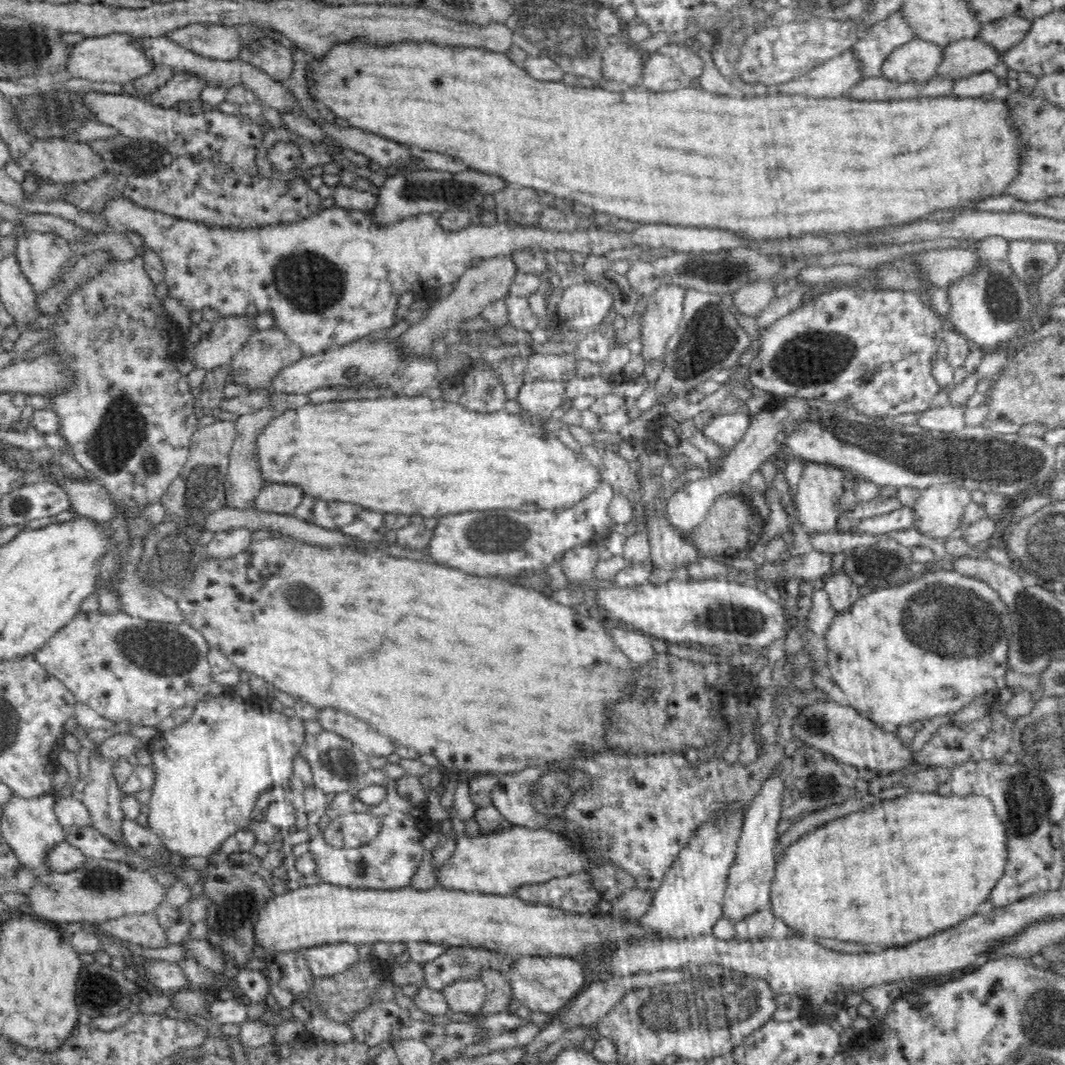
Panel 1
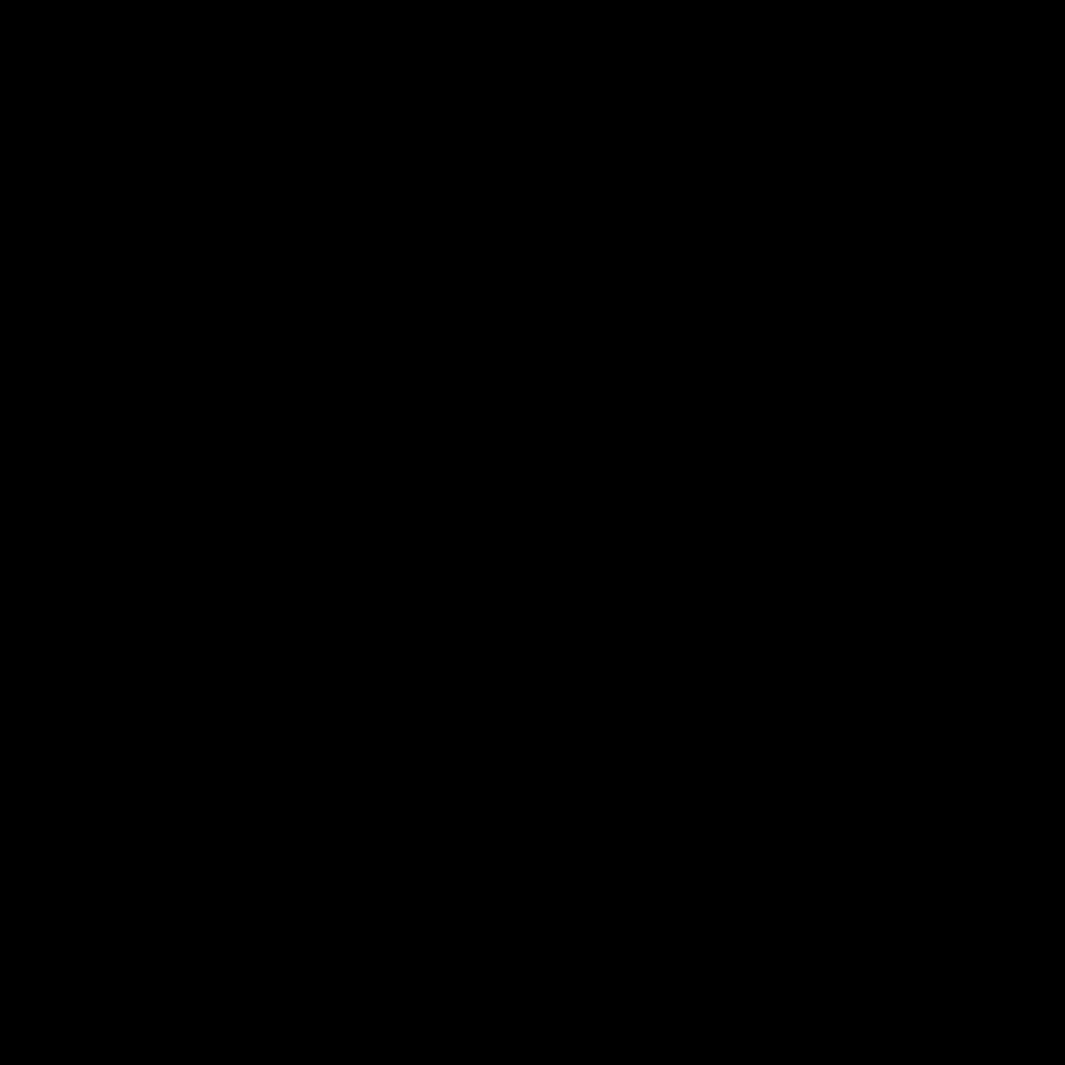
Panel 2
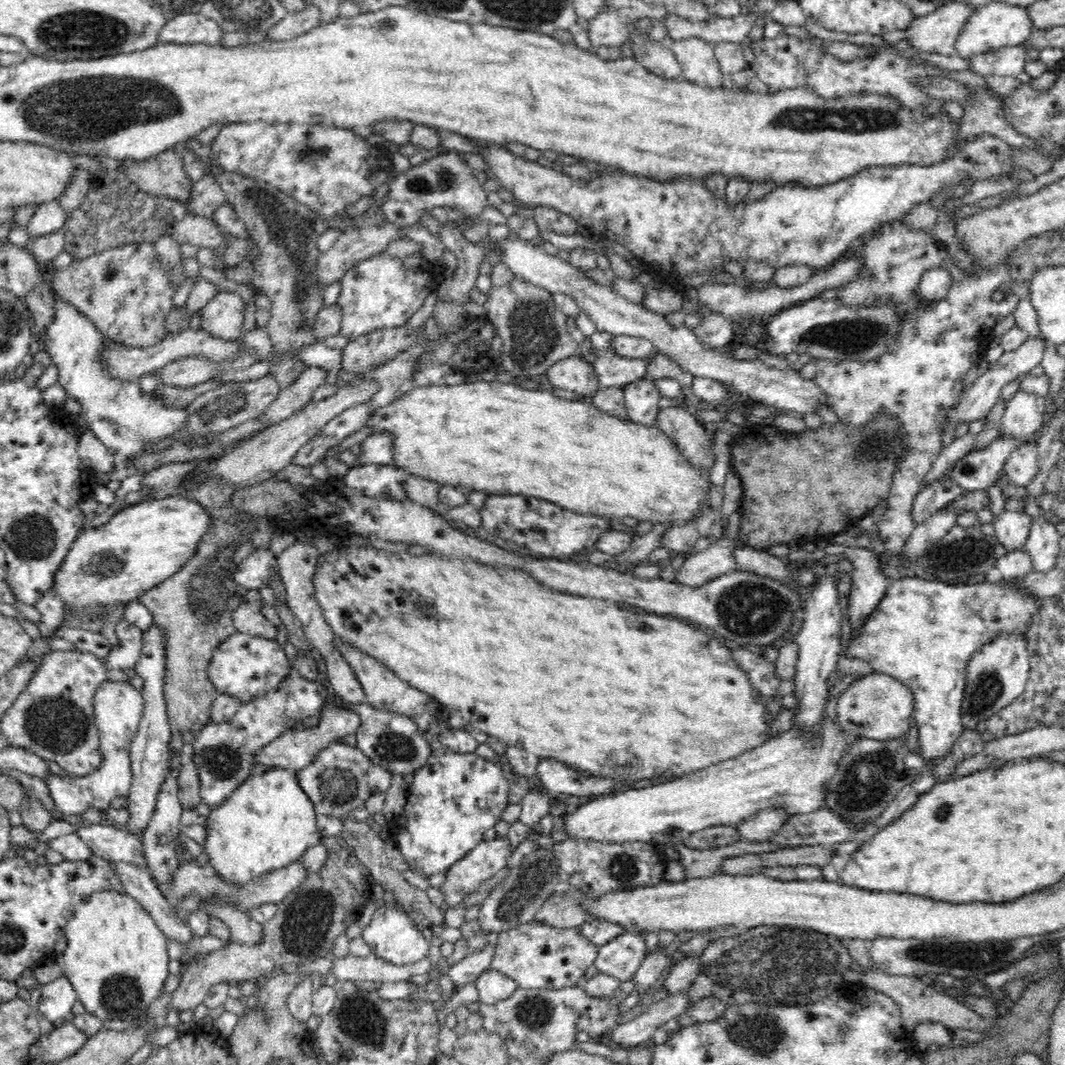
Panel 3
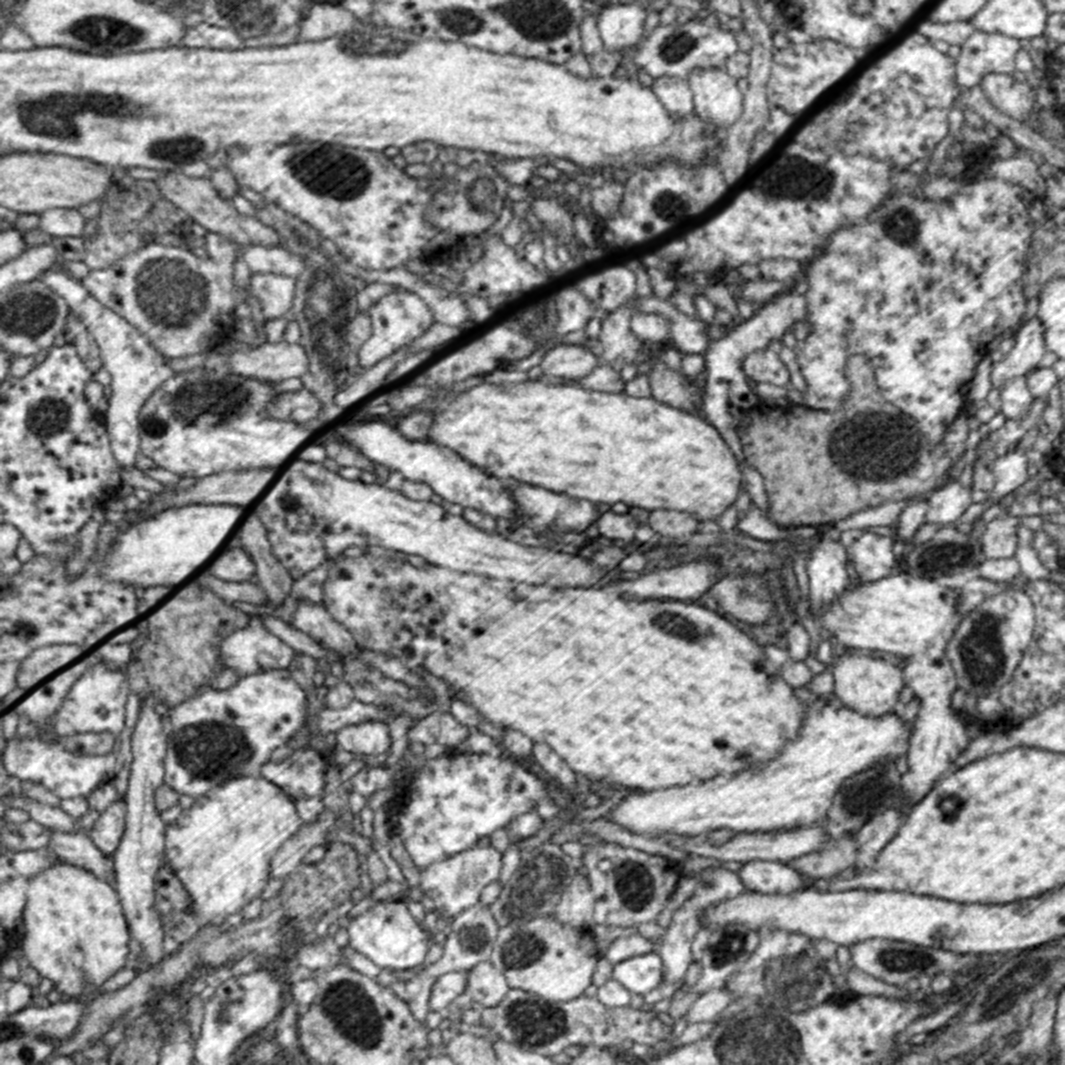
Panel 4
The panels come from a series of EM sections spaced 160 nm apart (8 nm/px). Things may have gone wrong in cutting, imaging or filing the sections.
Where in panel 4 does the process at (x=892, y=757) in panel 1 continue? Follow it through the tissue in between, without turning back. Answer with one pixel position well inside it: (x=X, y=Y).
(x=866, y=684)

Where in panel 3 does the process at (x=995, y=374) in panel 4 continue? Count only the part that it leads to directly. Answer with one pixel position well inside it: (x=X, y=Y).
(x=976, y=402)

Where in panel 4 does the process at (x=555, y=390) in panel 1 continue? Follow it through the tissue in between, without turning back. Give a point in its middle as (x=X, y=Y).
(x=566, y=361)

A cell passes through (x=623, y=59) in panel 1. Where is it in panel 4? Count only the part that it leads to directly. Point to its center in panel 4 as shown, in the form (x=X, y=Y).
(x=718, y=100)

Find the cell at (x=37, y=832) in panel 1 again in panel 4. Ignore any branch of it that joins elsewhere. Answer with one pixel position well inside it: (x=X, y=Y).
(x=97, y=704)

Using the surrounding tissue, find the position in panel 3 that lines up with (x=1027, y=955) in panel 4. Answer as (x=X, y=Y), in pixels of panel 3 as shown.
(x=1033, y=949)

